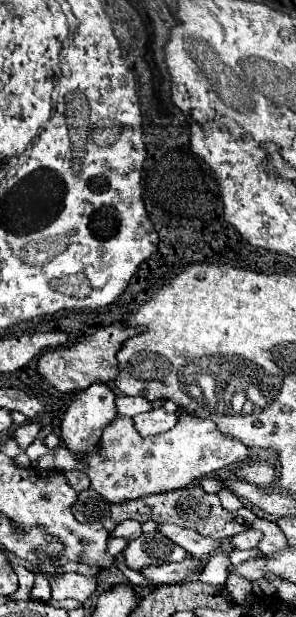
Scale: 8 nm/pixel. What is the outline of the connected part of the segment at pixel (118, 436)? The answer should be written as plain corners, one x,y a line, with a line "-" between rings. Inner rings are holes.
119,415
105,427
97,449
93,451
93,455
85,457
85,463
81,463
81,459
67,447
59,447
59,453
49,453
37,459
33,465
45,469
59,467
63,471
83,471
97,493
113,503
119,503
125,499
183,489
197,477
209,475
239,461
247,461
251,457
253,451
249,451
243,443
231,439
229,435
223,435
219,427
209,419
177,415
177,425
171,431
155,437
141,437
139,431
135,431
131,417

